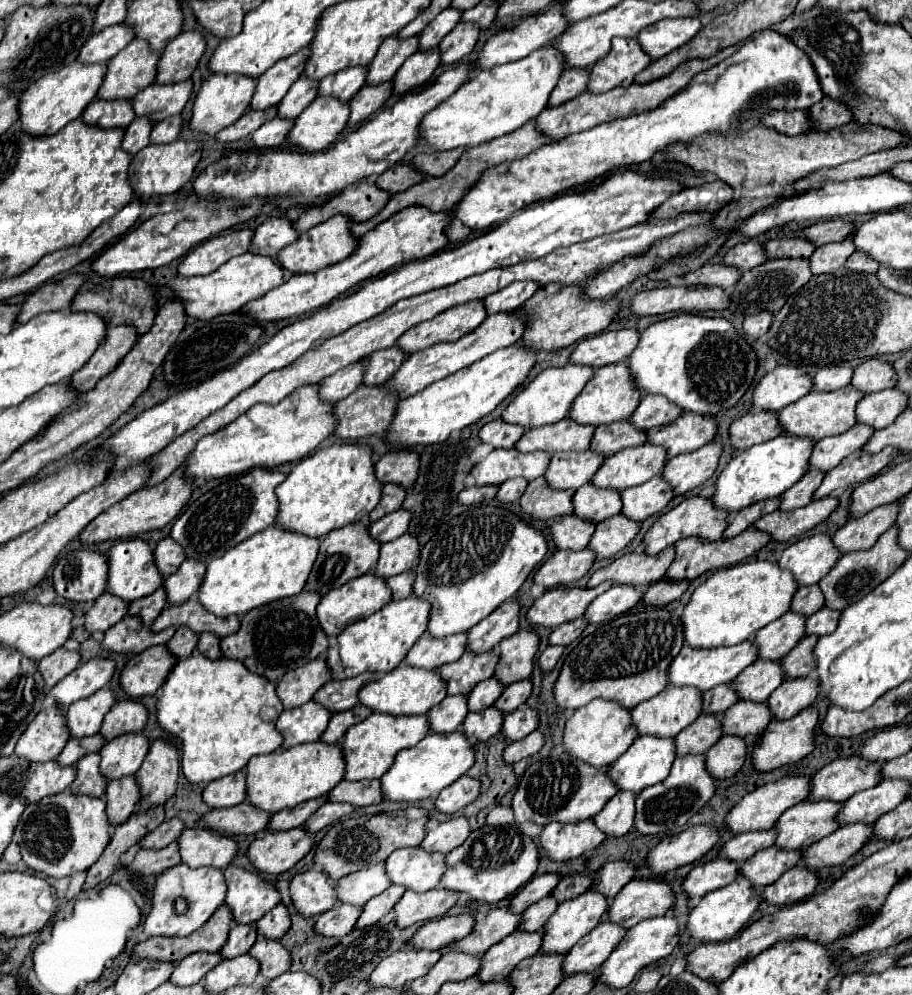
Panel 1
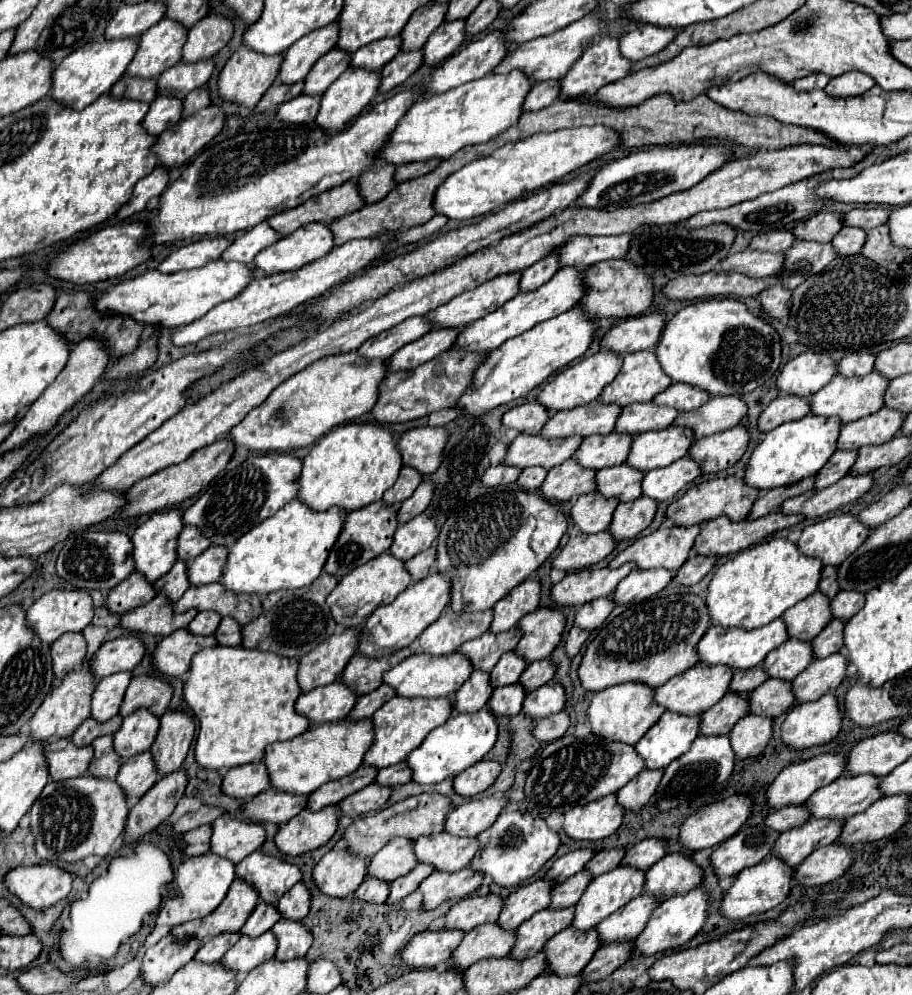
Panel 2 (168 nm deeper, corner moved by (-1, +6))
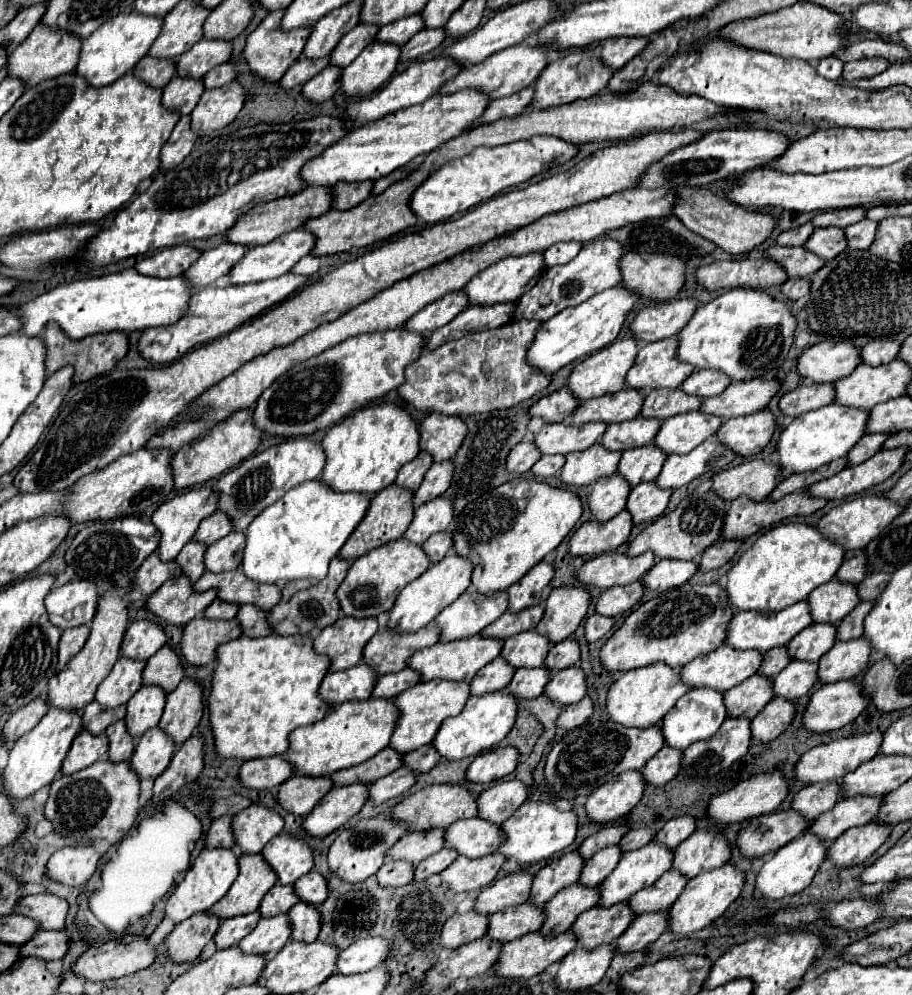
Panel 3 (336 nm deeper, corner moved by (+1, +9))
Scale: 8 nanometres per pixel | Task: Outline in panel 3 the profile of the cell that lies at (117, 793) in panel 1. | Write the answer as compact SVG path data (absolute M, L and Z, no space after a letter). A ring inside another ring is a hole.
M154 727L138 739L136 749L128 759L128 763L140 779L156 779L168 767L174 749L176 747L168 739L168 735L164 735L158 727Z

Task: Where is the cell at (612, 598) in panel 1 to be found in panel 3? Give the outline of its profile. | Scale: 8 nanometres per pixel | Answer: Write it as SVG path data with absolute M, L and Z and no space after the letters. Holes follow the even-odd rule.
M664 559L664 561L658 561L652 569L648 569L640 577L640 583L644 585L644 589L668 591L668 589L678 587L684 581L688 581L696 571L698 571L698 565L694 561Z

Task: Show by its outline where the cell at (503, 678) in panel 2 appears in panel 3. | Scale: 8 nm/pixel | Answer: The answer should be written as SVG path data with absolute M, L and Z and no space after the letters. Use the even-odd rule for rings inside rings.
M524 631L512 635L502 645L502 659L508 661L514 669L520 667L540 667L544 657L548 655L550 641L536 631Z

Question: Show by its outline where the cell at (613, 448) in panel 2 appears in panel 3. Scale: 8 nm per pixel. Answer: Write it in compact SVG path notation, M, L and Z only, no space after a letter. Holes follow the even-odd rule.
M634 417L632 421L608 425L604 435L600 437L600 445L608 447L608 451L626 451L626 449L636 449L642 445L648 445L656 431L660 427L658 419L644 419L644 417Z

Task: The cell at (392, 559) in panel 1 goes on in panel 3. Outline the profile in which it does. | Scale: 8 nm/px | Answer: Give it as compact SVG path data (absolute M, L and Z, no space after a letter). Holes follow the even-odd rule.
M442 497L432 499L430 503L424 503L414 511L414 519L402 537L410 543L422 545L430 535L446 531L452 519L454 519L452 501Z

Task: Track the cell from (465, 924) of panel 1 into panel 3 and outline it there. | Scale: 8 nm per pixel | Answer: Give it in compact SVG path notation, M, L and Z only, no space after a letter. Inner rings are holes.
M524 871L506 875L482 889L474 903L474 911L482 915L492 915L494 911L502 911L504 907L516 907L528 899L530 887L532 875Z

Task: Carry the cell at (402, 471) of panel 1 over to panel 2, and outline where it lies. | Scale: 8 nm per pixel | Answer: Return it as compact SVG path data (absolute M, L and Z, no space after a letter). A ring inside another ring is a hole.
M420 426L408 430L398 440L398 450L404 458L404 466L414 466L420 474L434 474L442 464L442 452L448 442L446 428Z

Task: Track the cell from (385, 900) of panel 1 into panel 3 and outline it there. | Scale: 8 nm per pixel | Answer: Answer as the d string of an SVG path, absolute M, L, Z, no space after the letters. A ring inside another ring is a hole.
M442 849L440 853L434 853L434 855L426 857L422 863L416 865L416 869L414 869L414 881L424 881L428 875L444 871L456 857L458 857L458 853L450 851L450 849Z

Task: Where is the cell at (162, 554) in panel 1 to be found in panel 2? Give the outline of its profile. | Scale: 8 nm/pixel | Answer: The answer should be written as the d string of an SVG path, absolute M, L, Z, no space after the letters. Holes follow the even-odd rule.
M186 526L178 538L178 558L180 560L194 560L198 554L202 554L210 546L210 540L202 534L196 526Z

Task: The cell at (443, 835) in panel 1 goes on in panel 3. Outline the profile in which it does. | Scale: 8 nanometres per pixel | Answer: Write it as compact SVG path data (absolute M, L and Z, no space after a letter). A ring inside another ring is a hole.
M506 781L482 791L476 799L478 817L490 823L506 821L528 797L528 785L520 781Z

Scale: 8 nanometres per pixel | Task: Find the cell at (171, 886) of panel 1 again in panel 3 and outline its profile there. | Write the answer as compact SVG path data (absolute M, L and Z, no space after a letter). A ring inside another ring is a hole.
M204 849L194 865L186 871L186 877L176 885L172 895L166 901L166 917L170 917L174 923L180 923L194 913L210 909L216 901L220 901L228 889L232 887L234 879L238 877L238 859L232 849Z

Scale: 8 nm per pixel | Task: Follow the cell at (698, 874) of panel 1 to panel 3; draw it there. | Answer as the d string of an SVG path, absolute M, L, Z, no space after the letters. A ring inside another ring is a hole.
M774 811L748 821L748 825L744 825L736 835L736 847L742 857L758 859L796 839L808 825L810 823L794 811Z

